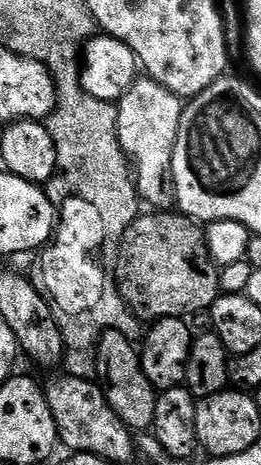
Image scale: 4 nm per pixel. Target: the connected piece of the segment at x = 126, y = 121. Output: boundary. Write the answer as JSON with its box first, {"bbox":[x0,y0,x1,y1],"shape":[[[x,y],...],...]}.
{"bbox":[117,77,183,209],"shape":[[[139,77],[134,84],[124,93],[124,97],[118,100],[117,137],[119,145],[126,153],[126,158],[132,164],[133,174],[136,176],[137,190],[143,204],[151,203],[151,208],[166,209],[174,203],[174,185],[170,178],[170,166],[172,165],[172,153],[178,140],[178,130],[182,120],[183,100],[167,89],[157,80],[149,77]]]}

